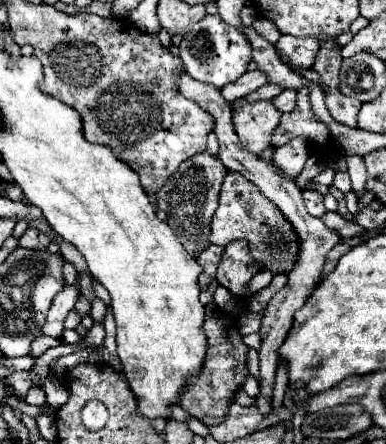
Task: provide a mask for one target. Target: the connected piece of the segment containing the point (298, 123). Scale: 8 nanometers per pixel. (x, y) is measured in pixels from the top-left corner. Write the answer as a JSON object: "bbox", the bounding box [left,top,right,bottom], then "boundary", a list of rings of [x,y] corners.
{"bbox":[272,89,330,149],"boundary":[[[300,89],[296,107],[290,113],[282,113],[280,125],[272,137],[272,145],[280,147],[288,143],[292,137],[306,137],[314,149],[324,147],[324,145],[328,149],[330,135],[328,135],[326,125],[312,115],[310,101],[308,101],[308,89]]]}

